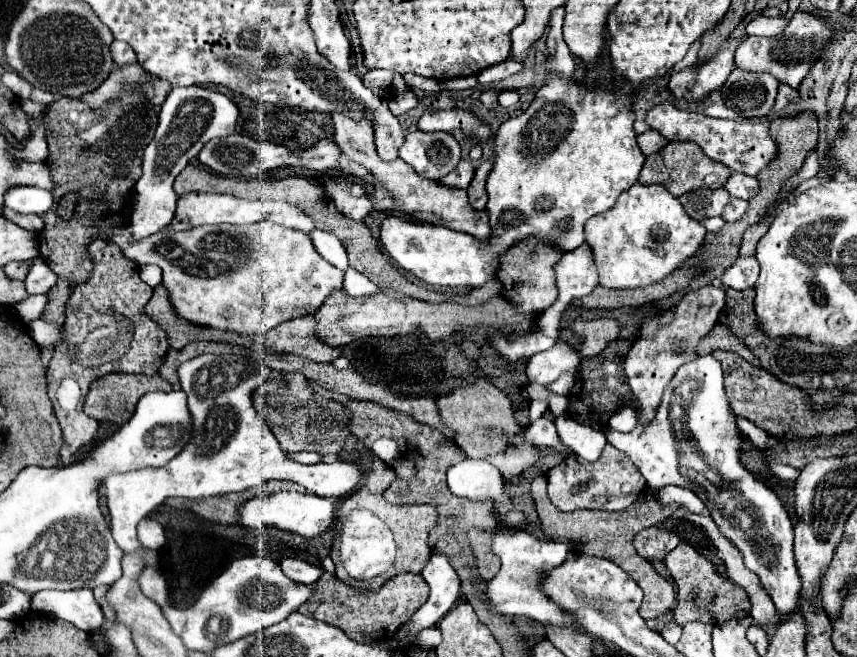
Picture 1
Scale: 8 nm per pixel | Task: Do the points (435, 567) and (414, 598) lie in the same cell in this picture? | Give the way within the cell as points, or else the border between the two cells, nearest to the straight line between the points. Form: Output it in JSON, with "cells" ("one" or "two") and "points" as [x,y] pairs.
{"cells":"two","points":[[395,637],[401,630],[401,627],[410,621],[414,612],[417,612],[428,601],[429,586],[420,573]]}

